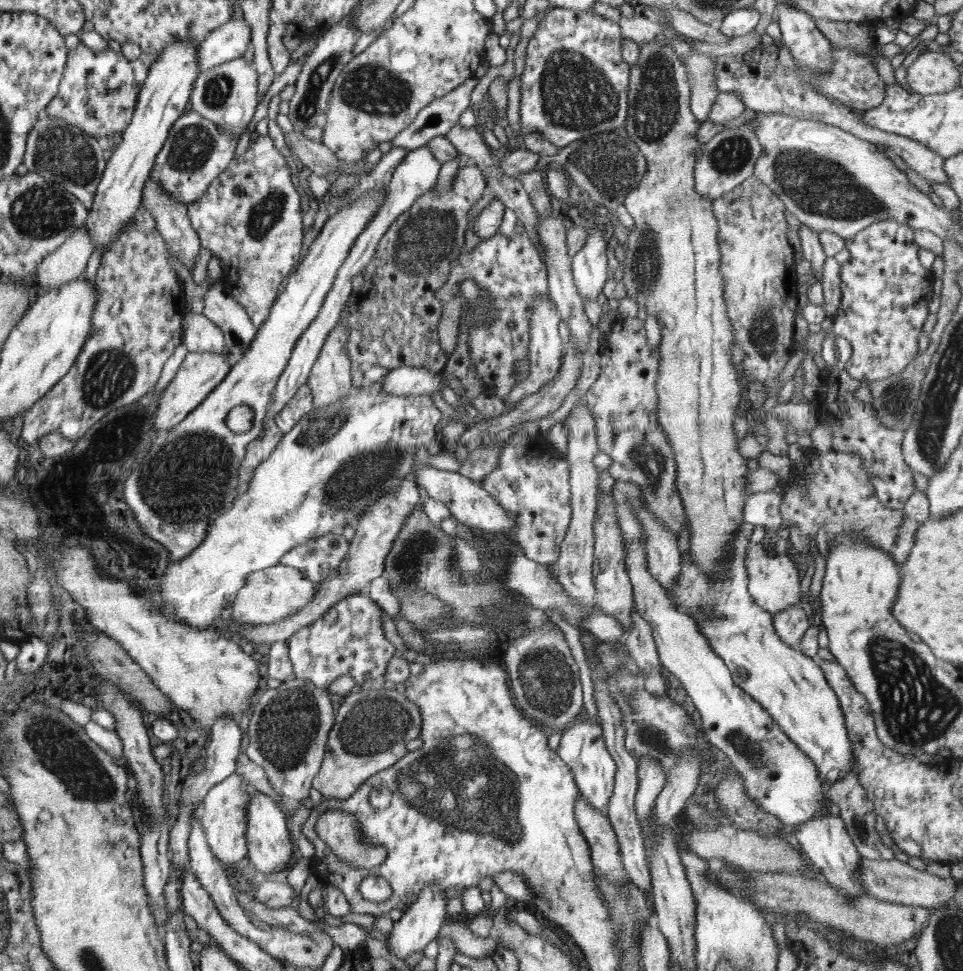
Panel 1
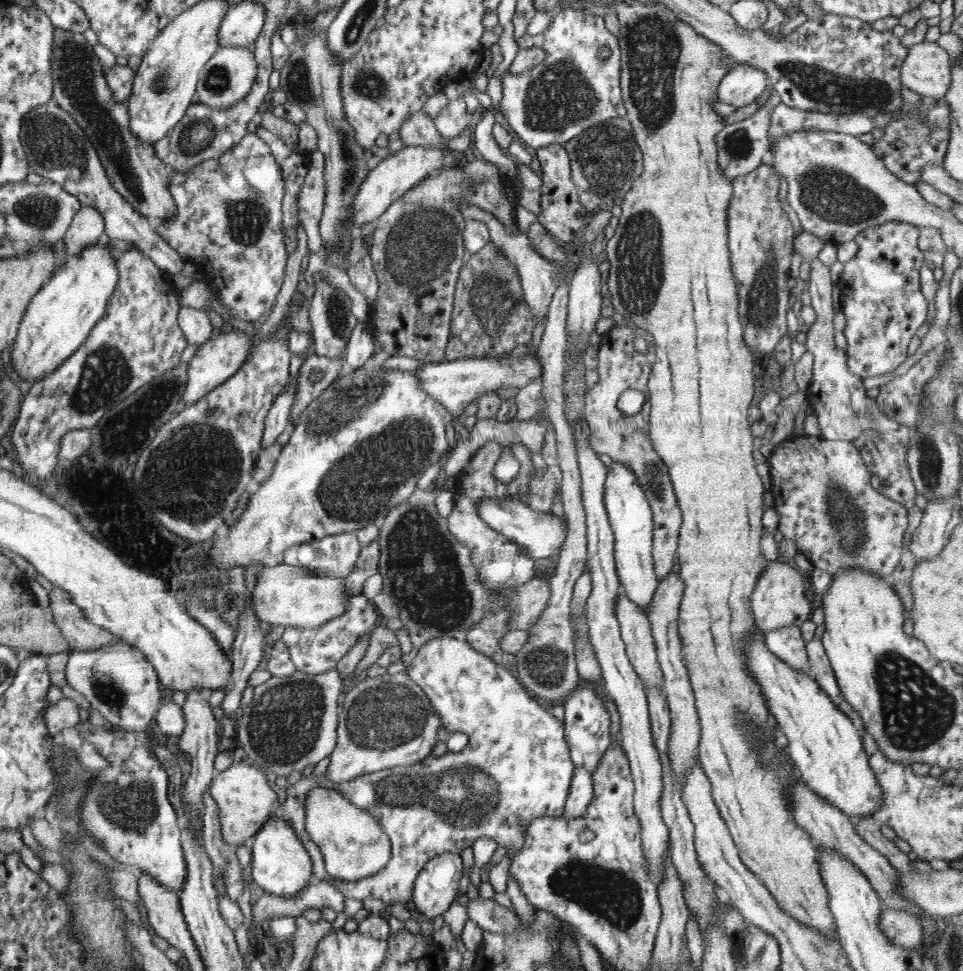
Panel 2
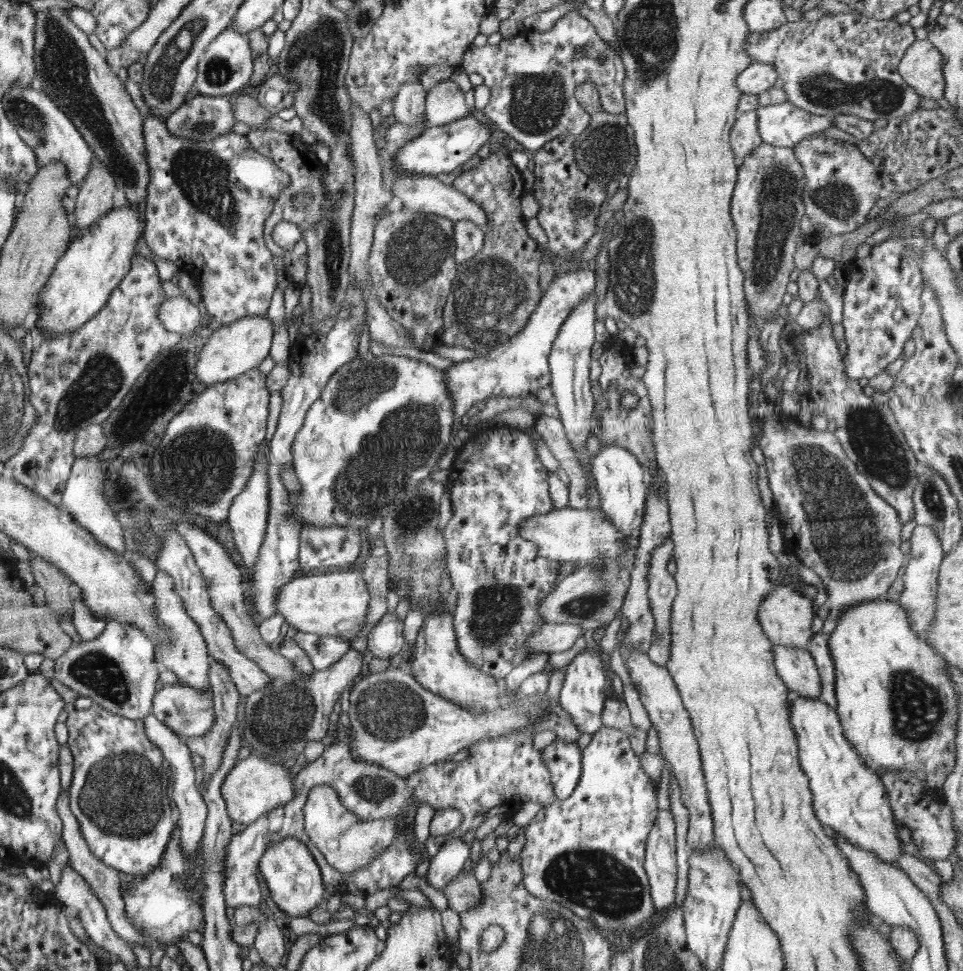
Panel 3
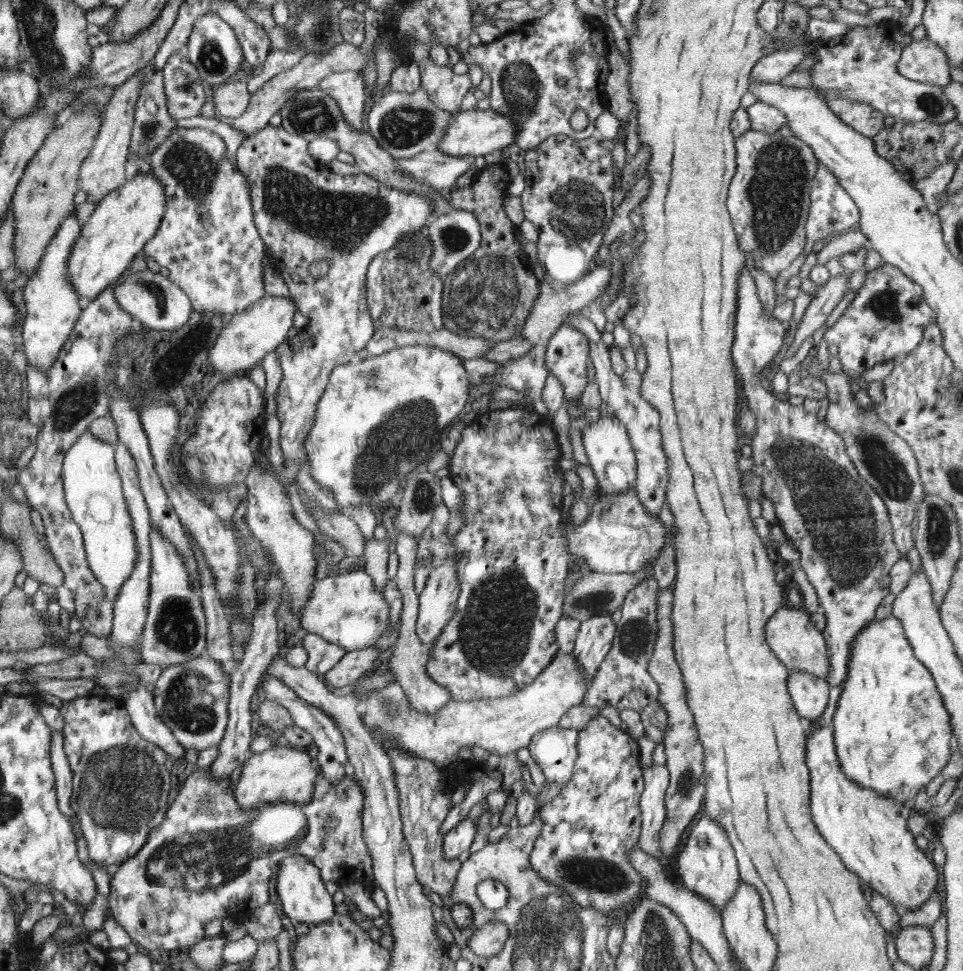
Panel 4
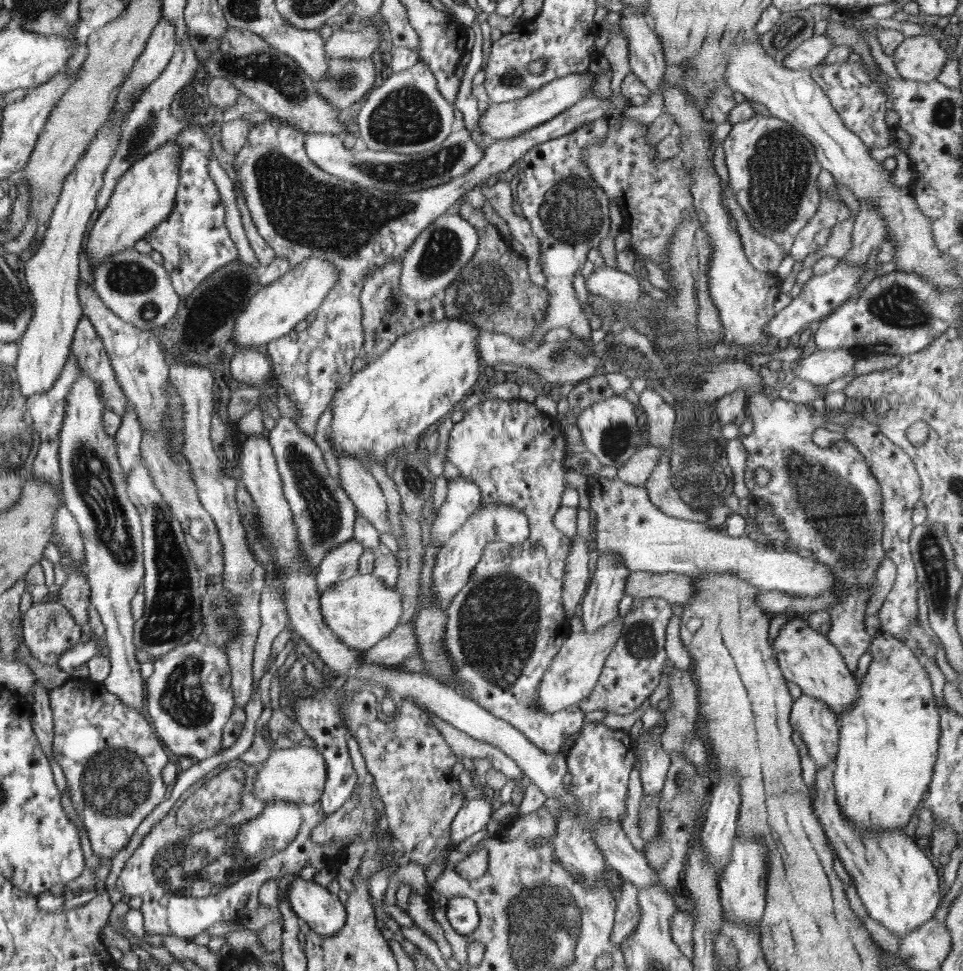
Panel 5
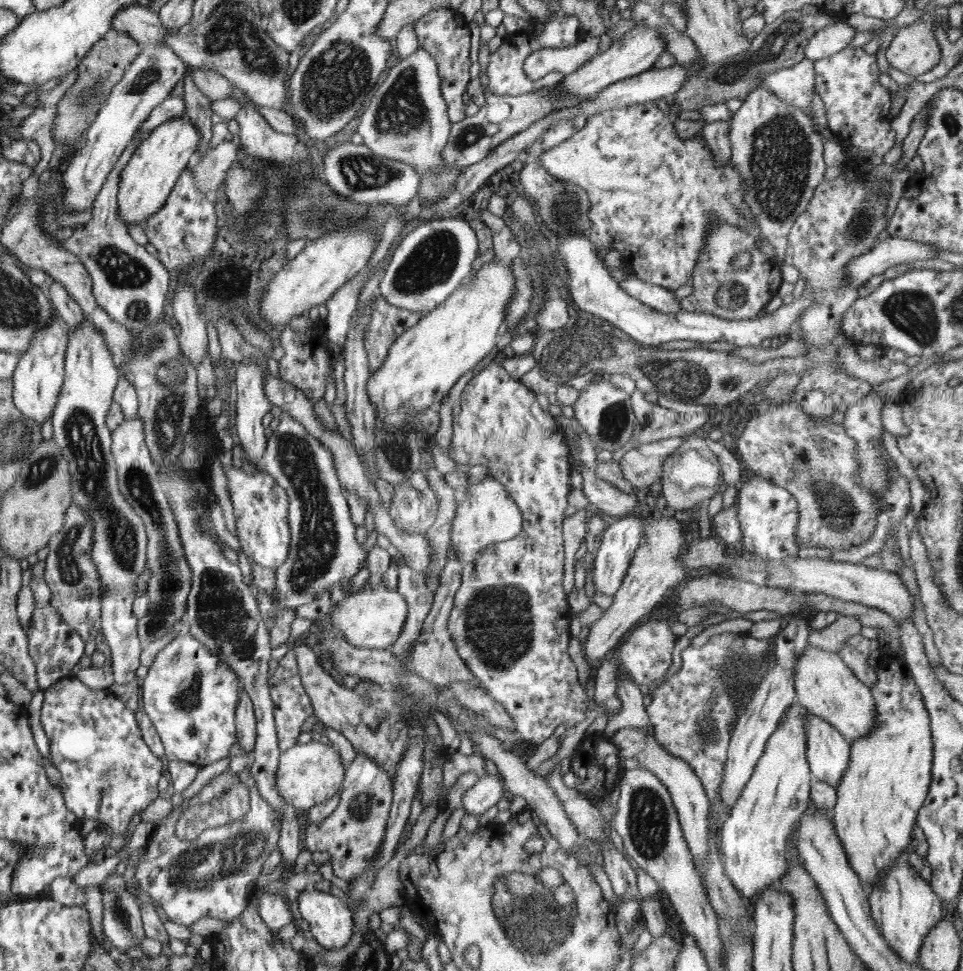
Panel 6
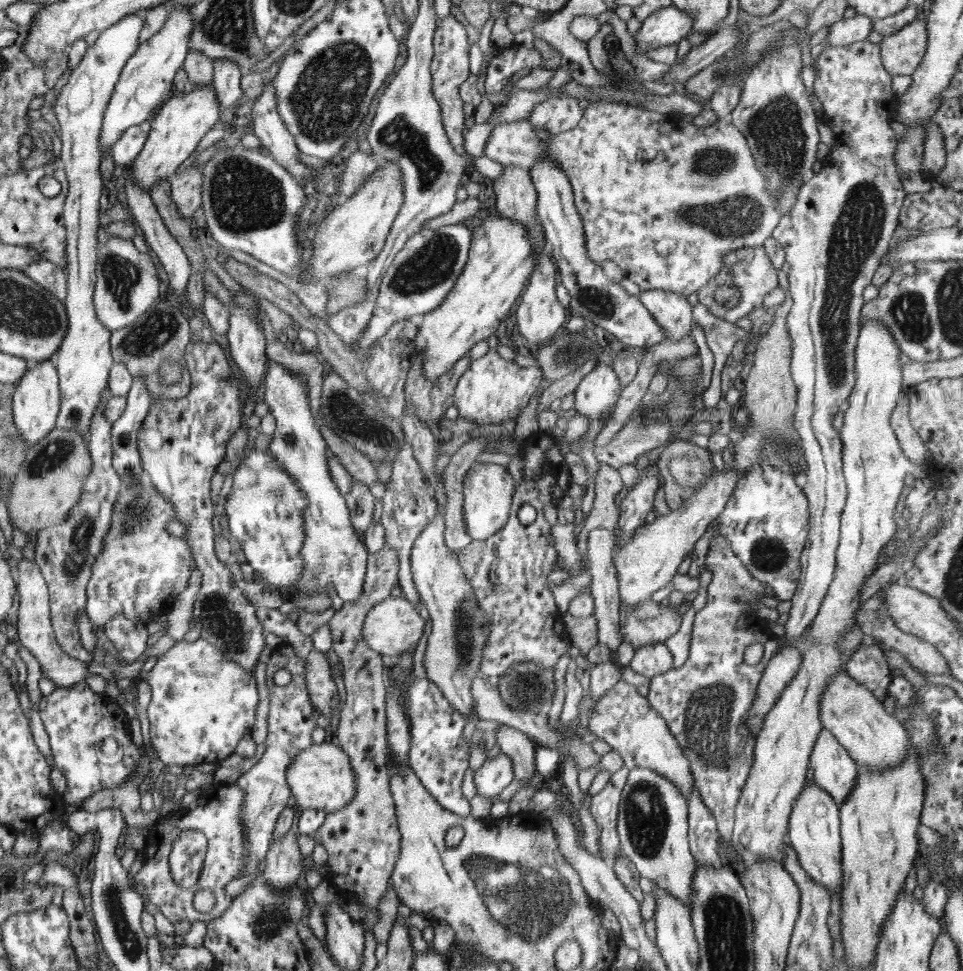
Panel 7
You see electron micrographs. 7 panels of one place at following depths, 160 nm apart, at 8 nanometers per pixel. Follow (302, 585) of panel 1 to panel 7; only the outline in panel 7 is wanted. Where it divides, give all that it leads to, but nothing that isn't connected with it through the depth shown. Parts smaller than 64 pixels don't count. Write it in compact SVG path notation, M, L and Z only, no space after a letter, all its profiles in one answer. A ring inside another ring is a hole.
M390 595L367 612L363 622L363 639L374 652L378 652L385 659L390 659L416 648L420 638L424 636L424 626L424 618L413 602L404 596L393 597Z

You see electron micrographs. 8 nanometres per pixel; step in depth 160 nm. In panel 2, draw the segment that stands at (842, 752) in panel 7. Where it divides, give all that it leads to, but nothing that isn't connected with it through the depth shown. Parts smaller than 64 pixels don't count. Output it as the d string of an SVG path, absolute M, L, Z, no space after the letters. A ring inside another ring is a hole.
M793 624L767 632L765 645L770 652L773 652L790 668L807 670L806 642L803 639L800 626Z

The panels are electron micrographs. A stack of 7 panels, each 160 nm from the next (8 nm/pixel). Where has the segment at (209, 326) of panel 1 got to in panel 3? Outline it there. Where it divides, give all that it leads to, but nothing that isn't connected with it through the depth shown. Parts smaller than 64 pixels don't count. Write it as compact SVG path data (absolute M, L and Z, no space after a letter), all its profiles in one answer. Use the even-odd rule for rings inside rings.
M168 295L161 303L161 320L169 332L188 336L200 330L202 309L187 297Z

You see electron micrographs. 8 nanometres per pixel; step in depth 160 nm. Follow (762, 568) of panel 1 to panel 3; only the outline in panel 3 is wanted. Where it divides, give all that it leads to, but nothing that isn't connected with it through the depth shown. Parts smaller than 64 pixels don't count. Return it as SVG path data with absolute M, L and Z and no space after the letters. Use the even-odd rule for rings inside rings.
M778 583L773 586L766 600L758 609L758 618L768 640L772 644L791 646L792 648L807 649L814 633L811 629L813 618L816 615L816 607L812 600L803 597L792 585Z

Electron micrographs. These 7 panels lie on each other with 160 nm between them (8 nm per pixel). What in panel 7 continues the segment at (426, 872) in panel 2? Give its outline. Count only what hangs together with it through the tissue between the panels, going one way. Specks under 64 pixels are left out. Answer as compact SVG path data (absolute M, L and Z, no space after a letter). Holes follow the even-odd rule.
M500 751L493 752L474 774L477 794L497 800L499 794L513 780L512 760Z

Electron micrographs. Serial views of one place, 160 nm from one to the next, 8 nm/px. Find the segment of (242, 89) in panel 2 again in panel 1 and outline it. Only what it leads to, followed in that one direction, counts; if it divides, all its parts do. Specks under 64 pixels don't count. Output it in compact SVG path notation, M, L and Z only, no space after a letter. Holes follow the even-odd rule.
M244 57L214 65L199 73L192 98L189 100L189 110L201 113L205 119L218 125L223 131L240 137L248 130L248 124L260 101L257 84L257 70L252 62L247 62Z

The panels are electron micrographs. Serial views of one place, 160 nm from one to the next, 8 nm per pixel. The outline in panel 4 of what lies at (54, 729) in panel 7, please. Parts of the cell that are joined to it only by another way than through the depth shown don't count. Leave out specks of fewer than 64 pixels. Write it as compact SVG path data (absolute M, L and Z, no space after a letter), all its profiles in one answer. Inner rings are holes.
M86 694L63 701L59 709L64 718L63 750L73 774L72 811L79 819L86 838L90 859L98 865L128 863L144 846L148 833L158 826L167 812L168 792L172 786L170 772L164 768L169 754L145 740L133 726L129 712L116 697Z

